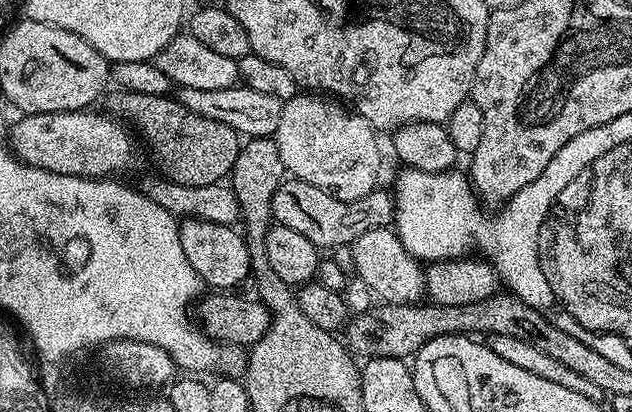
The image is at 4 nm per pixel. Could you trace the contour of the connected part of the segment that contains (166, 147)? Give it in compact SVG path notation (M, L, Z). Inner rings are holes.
M129 91L117 94L112 106L131 117L132 127L139 128L147 136L147 142L155 150L169 180L188 186L202 186L224 183L230 177L243 145L242 135L227 128L227 124L219 124L219 120L207 120L207 116L191 112L191 108L168 95L146 96Z

